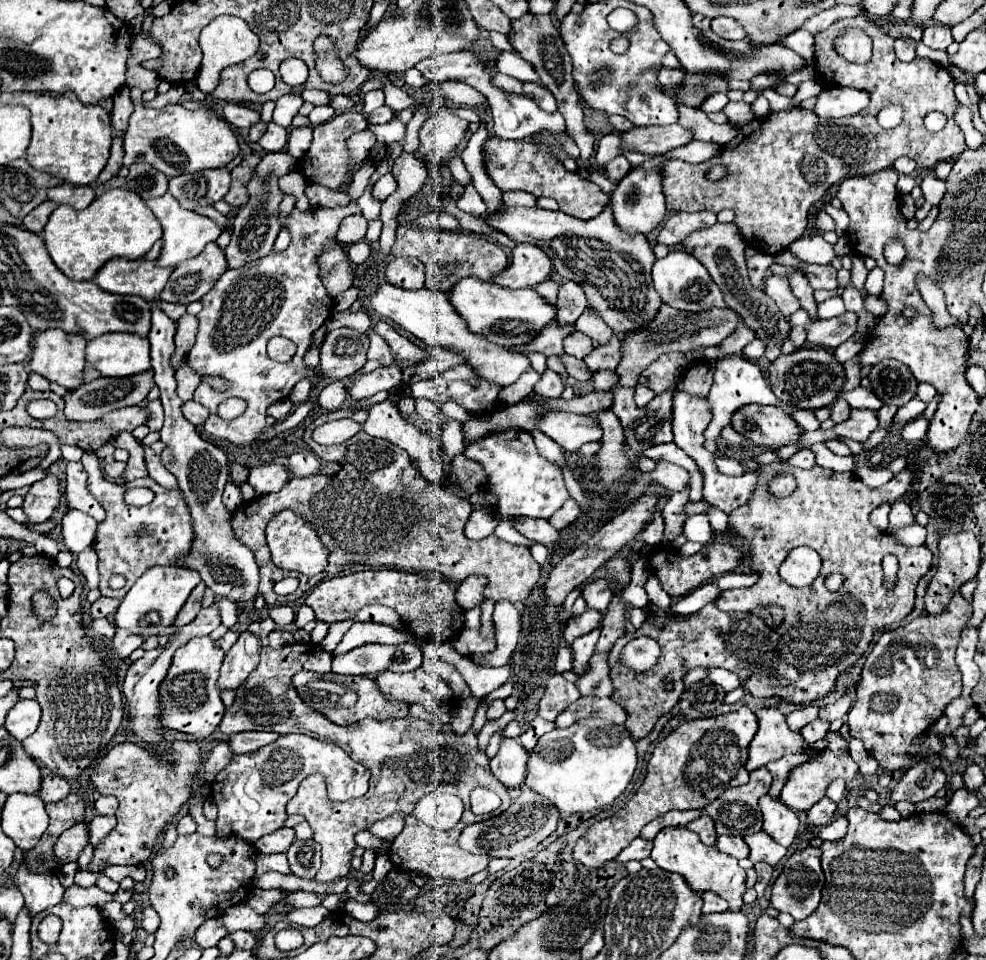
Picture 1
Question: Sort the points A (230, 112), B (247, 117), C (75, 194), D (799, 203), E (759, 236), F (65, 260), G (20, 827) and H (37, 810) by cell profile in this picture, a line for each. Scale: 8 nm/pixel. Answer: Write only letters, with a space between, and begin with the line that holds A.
A B
C
D E
F
G H

